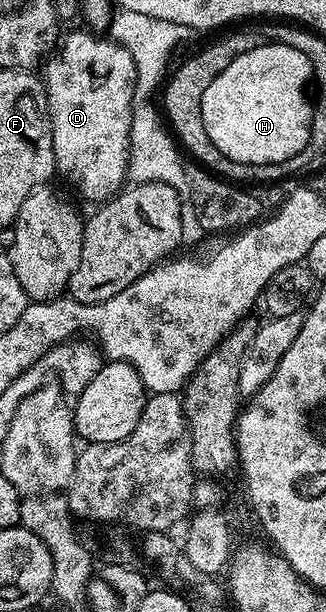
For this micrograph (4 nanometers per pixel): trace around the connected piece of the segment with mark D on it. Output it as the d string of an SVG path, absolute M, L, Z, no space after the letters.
M91 31L71 33L58 42L57 48L46 58L47 70L41 80L47 90L47 114L51 120L53 155L58 176L64 177L87 201L102 203L111 200L124 188L127 160L131 150L131 104L135 86L133 55L113 40Z

